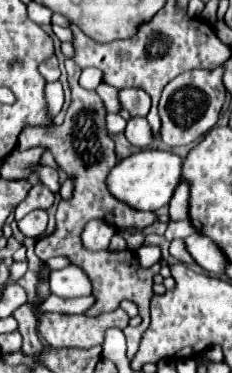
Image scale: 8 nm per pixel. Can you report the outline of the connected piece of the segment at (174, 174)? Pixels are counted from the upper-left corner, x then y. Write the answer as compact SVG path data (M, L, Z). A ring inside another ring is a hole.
M142 149L126 159L122 159L108 177L110 193L120 201L126 201L130 207L138 211L158 211L160 207L168 205L174 189L182 179L182 157L160 151L160 149Z

